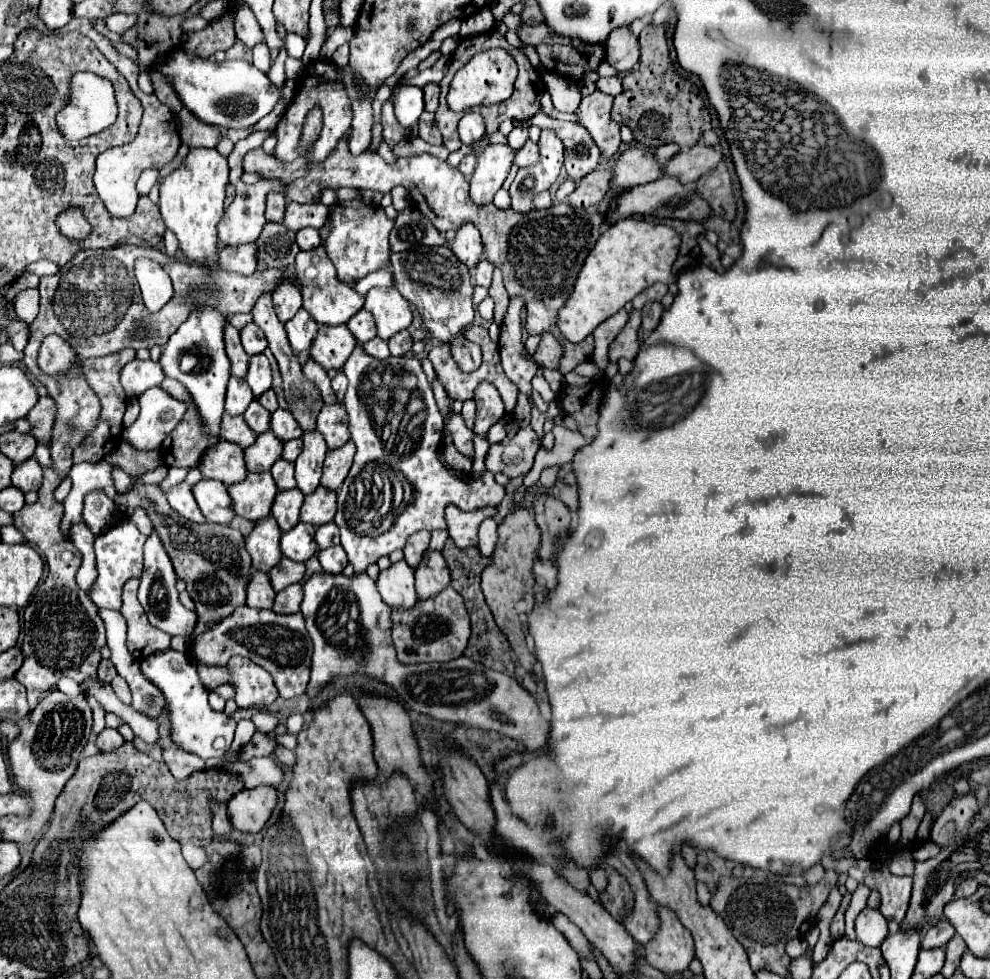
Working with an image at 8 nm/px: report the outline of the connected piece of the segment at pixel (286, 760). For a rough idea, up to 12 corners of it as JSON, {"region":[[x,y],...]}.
{"region":[[277,743],[272,754],[284,766],[296,764],[296,756],[292,750]]}

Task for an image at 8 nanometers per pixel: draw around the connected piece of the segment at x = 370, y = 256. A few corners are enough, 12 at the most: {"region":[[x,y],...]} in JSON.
{"region":[[336,203],[326,249],[342,283],[390,267],[394,221]]}

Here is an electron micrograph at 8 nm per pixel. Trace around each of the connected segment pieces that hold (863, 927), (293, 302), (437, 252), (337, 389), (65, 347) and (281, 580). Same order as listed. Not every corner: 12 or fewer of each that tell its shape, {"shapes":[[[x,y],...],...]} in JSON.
{"shapes":[[[878,909],[856,917],[856,939],[866,947],[880,947],[888,923]],[[280,285],[274,297],[282,323],[302,307],[296,285]],[[448,245],[392,253],[400,295],[466,373],[482,363],[470,269]],[[342,373],[331,380],[337,400],[344,399],[346,375]],[[62,337],[42,341],[38,365],[48,375],[68,371],[74,351]],[[288,557],[268,573],[274,591],[304,579],[304,563]]]}

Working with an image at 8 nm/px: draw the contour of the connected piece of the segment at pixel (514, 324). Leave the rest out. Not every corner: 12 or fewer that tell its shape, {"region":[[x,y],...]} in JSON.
{"region":[[510,299],[500,357],[504,373],[530,395],[536,363],[524,359],[520,311],[524,301]]}

